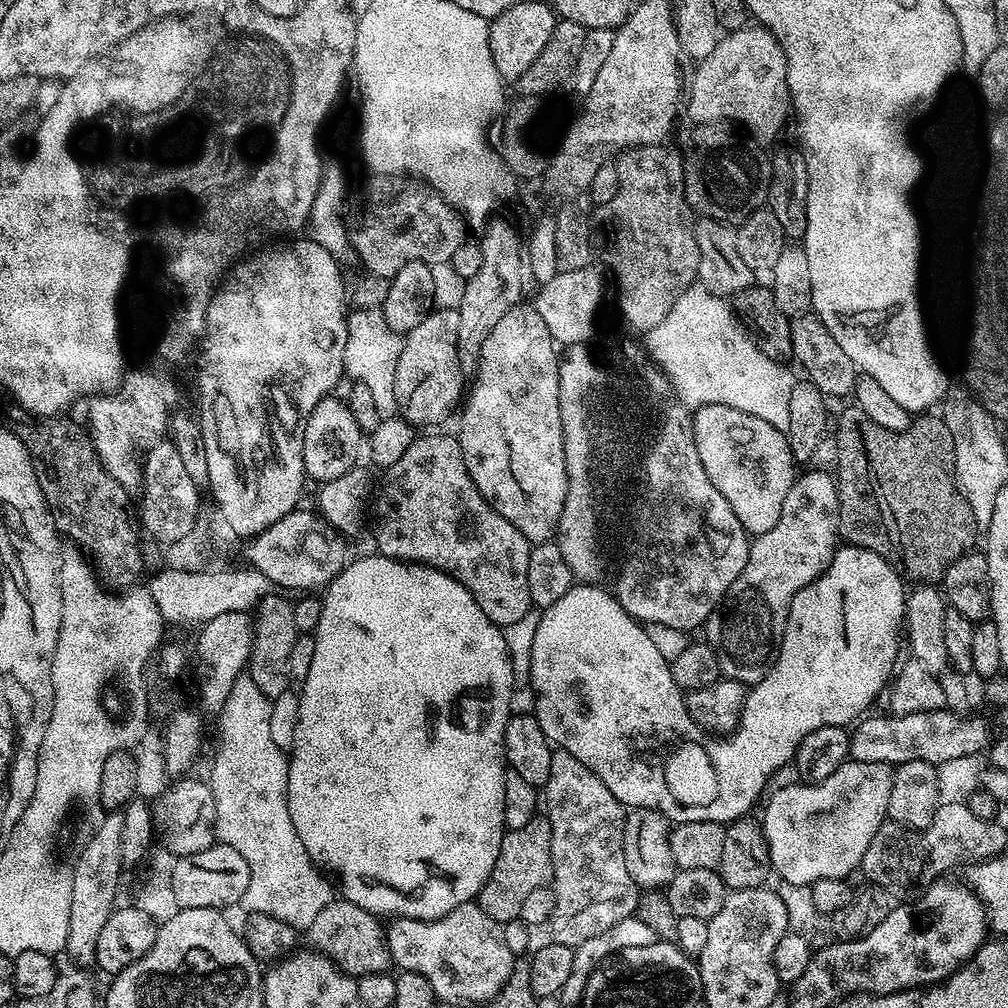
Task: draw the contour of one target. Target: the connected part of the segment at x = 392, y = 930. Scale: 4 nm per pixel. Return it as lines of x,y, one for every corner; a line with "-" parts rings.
479,903
463,904
450,914
437,920
415,920
405,916
393,919
386,928
388,952
397,969
422,974
430,986
434,986
437,1001
474,1002
477,1006
487,1005
506,986
514,967
514,953
506,946
502,925
490,914
481,910

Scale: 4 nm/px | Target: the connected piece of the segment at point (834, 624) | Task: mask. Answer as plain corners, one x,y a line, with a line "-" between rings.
840,546
833,551
832,561
828,564
827,570
816,579
816,583
806,586
802,590
798,590
798,594
794,594
792,605
788,611
788,621
784,627
784,637
780,643
780,653
776,655
776,660
772,663
772,669
769,670
768,677
765,680
759,680
757,684
753,684
747,689
744,697
744,708
740,712
740,724
736,731
727,738
712,738
712,741
707,741
708,759
714,778
716,774
716,784
714,782
704,782
704,822
718,822
727,826
734,820
747,817
751,813
748,811
755,806
756,799
763,794
764,787
769,787
773,773
795,761
799,744
811,731
818,730
819,727
848,726
859,721
871,709
868,707
875,702
876,695
880,691
882,691
881,693
885,691
886,685
894,672
895,652
902,641
902,625
904,624
906,587
904,588
903,582
900,581
901,573
899,571
896,573
896,571
897,569
893,565
887,564
882,557
870,550

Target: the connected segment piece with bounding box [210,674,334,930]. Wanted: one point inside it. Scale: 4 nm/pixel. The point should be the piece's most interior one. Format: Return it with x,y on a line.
249,781

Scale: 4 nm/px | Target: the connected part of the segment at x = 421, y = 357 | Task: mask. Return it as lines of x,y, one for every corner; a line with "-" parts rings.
439,309
429,312
425,320
418,322
418,326
403,337
398,370
394,374
394,394
399,411
409,424
440,424
452,411
457,411
466,392
466,373
459,360
458,334
457,310

